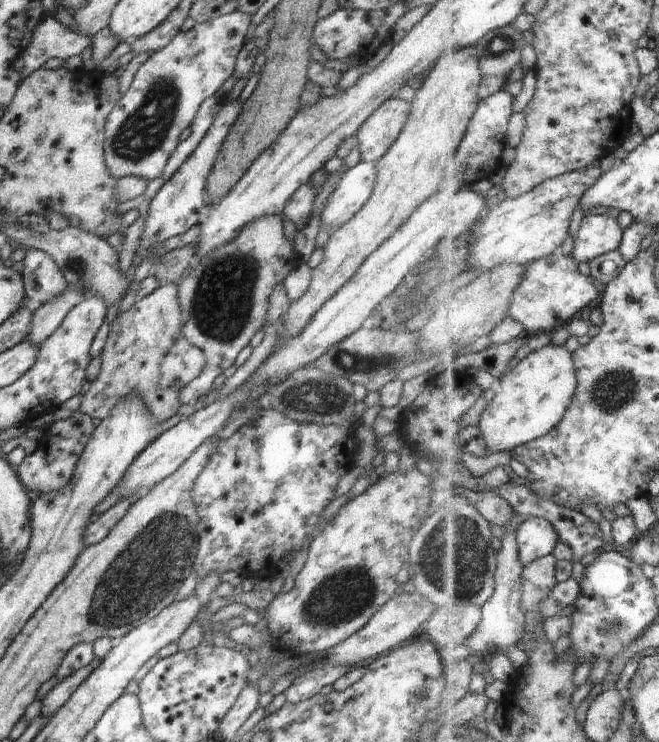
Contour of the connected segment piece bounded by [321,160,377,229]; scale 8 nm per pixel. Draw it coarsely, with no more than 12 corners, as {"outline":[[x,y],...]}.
{"outline":[[359,161],[339,178],[322,212],[337,229],[368,202],[375,163]]}

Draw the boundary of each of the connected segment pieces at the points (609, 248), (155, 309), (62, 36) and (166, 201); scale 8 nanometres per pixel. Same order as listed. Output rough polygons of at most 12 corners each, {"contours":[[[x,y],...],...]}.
{"contours":[[[590,213],[572,254],[579,263],[618,250],[619,217]],[[177,283],[110,323],[79,410],[137,393],[158,423],[206,364],[182,336]],[[46,15],[21,54],[21,78],[50,58],[78,56],[88,37]],[[243,103],[220,110],[151,200],[136,254],[201,223],[207,176]]]}

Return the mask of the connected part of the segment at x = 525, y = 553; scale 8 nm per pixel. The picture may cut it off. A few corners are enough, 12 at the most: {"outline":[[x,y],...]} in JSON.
{"outline":[[528,516],[517,535],[525,566],[562,541],[555,524]]}

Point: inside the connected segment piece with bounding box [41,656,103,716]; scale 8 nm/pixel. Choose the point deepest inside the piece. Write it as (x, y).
(61, 692)

